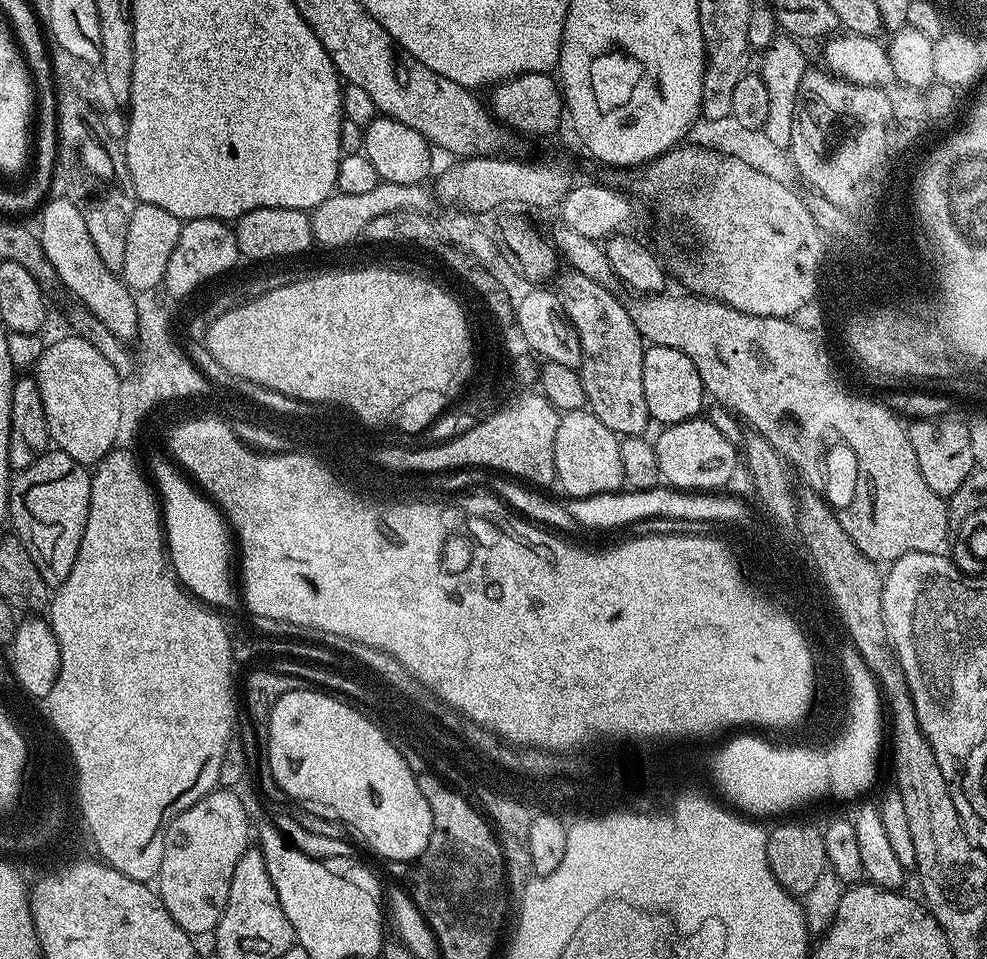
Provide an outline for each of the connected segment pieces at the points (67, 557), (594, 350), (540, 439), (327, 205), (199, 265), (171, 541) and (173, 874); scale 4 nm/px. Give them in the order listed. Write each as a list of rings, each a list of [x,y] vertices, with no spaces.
[[[49,450],[29,468],[17,471],[12,487],[8,489],[11,531],[31,550],[49,589],[54,590],[66,582],[66,578],[70,578],[70,570],[74,570],[74,558],[78,558],[78,546],[86,530],[91,485],[92,478],[85,465],[74,462],[70,454]]]
[[[568,270],[565,273],[564,277],[559,277],[560,285],[555,285],[554,291],[582,346],[578,371],[586,390],[587,407],[617,436],[643,437],[650,425],[646,390],[642,390],[646,341],[638,334],[634,322],[630,322],[630,314],[617,293],[606,290],[606,286],[598,286],[598,282],[581,272]]]
[[[539,391],[519,393],[521,402],[520,414],[501,414],[497,417],[494,411],[489,411],[486,418],[488,424],[473,423],[461,436],[453,438],[449,444],[441,447],[425,447],[420,455],[412,455],[405,459],[405,463],[413,468],[433,469],[441,463],[449,466],[453,464],[483,464],[491,466],[497,464],[501,468],[512,469],[517,477],[532,486],[538,484],[552,484],[556,479],[554,470],[554,434],[558,434],[558,422],[561,413],[556,407],[541,396]]]
[[[381,180],[374,190],[366,194],[346,194],[337,191],[326,198],[316,208],[311,209],[312,239],[317,245],[324,248],[344,248],[352,244],[360,235],[368,232],[368,227],[376,218],[383,216],[395,217],[405,212],[431,213],[434,192],[431,187],[424,184],[399,184],[398,182],[386,182]]]
[[[210,218],[189,220],[180,225],[178,246],[174,246],[170,262],[166,262],[163,287],[168,288],[172,296],[188,296],[195,288],[202,287],[207,280],[230,271],[241,260],[240,247],[231,223]]]
[[[154,455],[148,468],[162,503],[165,535],[176,577],[203,603],[220,610],[232,608],[236,600],[238,604],[238,584],[232,581],[234,550],[230,548],[232,534],[229,525],[219,507],[167,455],[164,456]]]
[[[213,790],[203,796],[194,806],[190,806],[182,814],[178,814],[163,833],[164,849],[162,850],[162,866],[158,877],[160,901],[170,910],[170,918],[182,926],[188,935],[201,938],[215,933],[218,922],[222,918],[222,910],[226,910],[226,898],[230,898],[230,882],[234,878],[234,866],[238,866],[238,858],[248,851],[248,812],[242,801],[232,790]]]

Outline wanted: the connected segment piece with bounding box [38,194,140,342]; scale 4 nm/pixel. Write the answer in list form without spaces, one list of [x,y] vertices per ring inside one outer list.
[[[60,194],[57,200],[51,200],[43,205],[39,213],[38,237],[46,258],[56,271],[57,281],[64,283],[81,300],[79,303],[92,312],[107,330],[112,331],[122,341],[131,341],[131,336],[136,336],[140,331],[132,289],[117,273],[106,270],[94,241],[86,231],[82,214],[78,214],[78,206],[74,206],[74,202],[70,202],[64,194]]]

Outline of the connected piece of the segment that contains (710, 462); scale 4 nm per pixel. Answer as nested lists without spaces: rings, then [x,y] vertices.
[[[707,418],[695,420],[683,420],[677,424],[669,424],[659,429],[660,433],[654,437],[654,445],[657,454],[658,470],[660,471],[663,483],[673,488],[687,490],[689,492],[712,492],[720,490],[723,484],[732,480],[736,472],[736,460],[738,464],[737,445],[726,442],[726,437]]]

